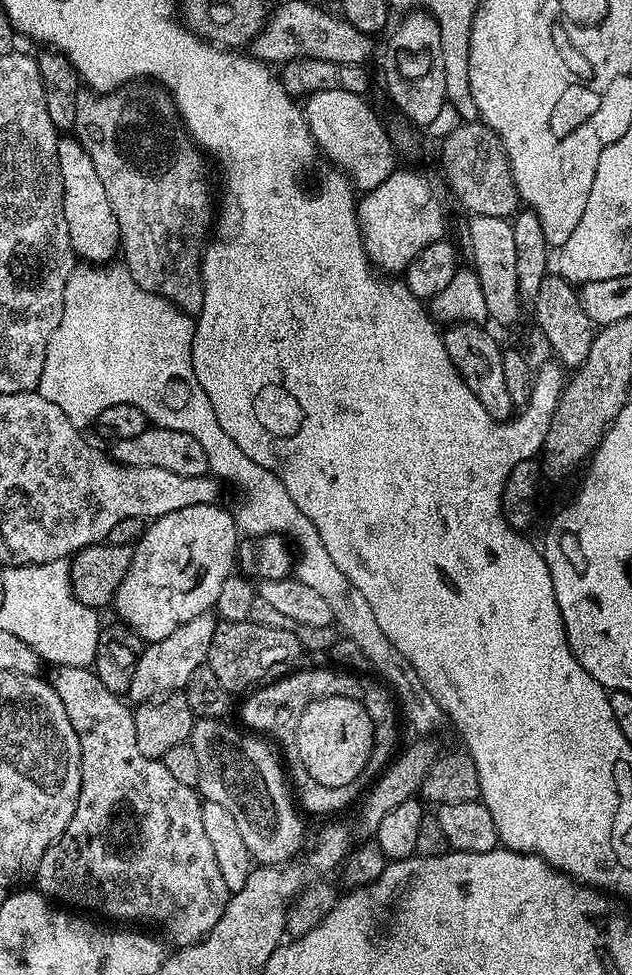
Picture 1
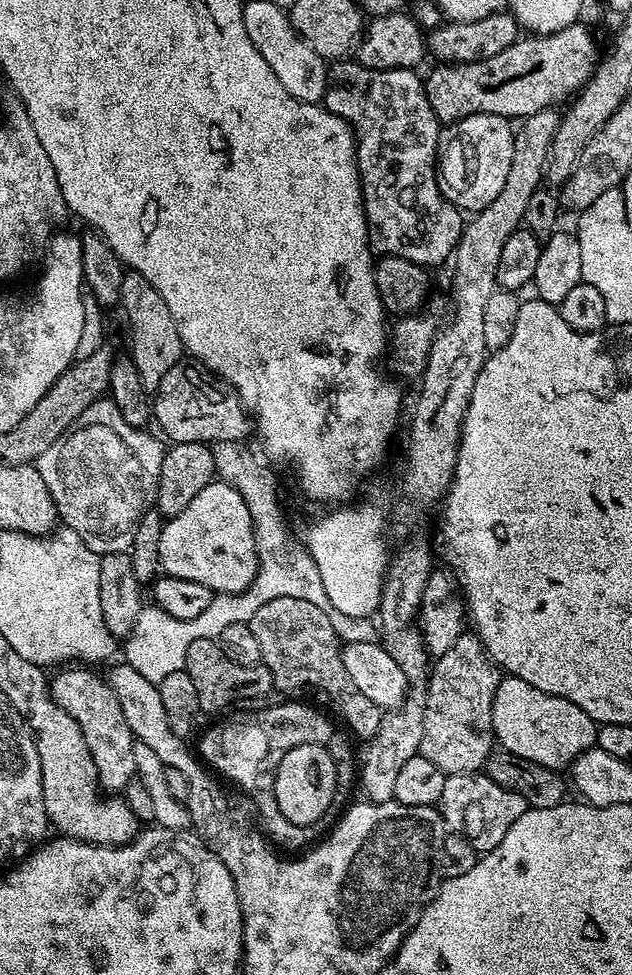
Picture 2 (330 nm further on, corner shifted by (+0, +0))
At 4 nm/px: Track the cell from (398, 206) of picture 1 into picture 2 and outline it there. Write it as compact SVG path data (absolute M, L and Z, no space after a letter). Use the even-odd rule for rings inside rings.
M478 113L467 116L454 124L449 124L440 133L438 145L438 179L442 194L454 207L468 214L481 212L494 198L498 198L498 190L506 182L506 174L510 174L510 158L514 158L514 128L505 117L494 114Z

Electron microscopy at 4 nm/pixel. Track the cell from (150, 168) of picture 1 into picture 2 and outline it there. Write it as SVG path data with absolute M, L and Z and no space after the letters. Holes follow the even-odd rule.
M128 270L122 278L119 307L124 308L124 316L132 327L132 364L138 370L138 378L145 393L155 393L162 378L166 378L166 370L181 363L183 356L180 355L186 352L178 334L178 326L170 314L170 306L166 306L162 294L158 294L158 290L154 290L154 286L150 286L150 282L146 282L140 272Z

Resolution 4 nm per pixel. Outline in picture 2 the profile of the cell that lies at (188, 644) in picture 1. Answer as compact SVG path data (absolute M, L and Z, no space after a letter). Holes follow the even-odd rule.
M68 666L65 668L68 668L65 672L60 672L56 677L54 675L51 677L52 696L58 702L58 706L62 706L62 710L66 710L66 714L70 714L70 718L74 718L74 722L78 722L100 777L101 789L112 794L119 793L136 776L134 746L137 741L132 735L130 726L120 709L118 698L114 694L114 690L109 686L107 679L103 675L99 676L96 672L90 672L86 669L89 667L86 666Z

